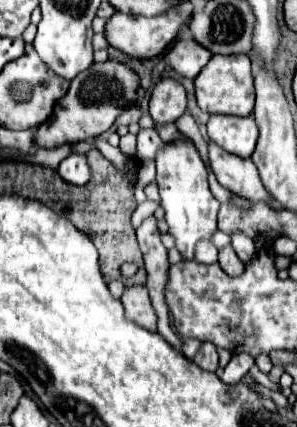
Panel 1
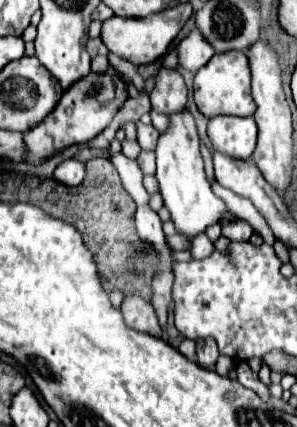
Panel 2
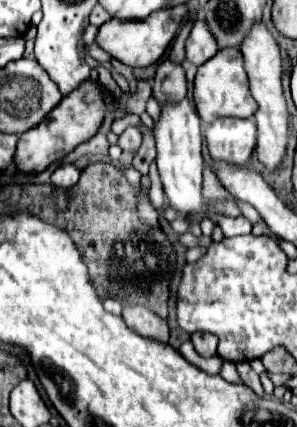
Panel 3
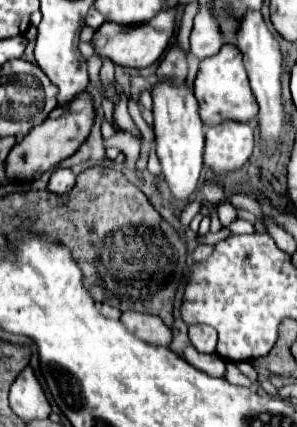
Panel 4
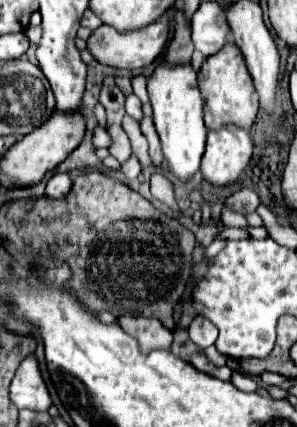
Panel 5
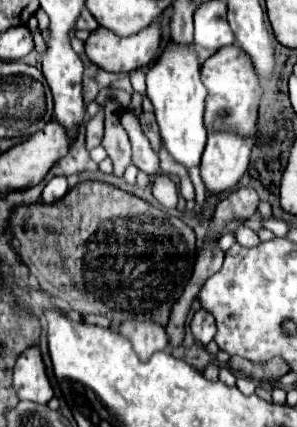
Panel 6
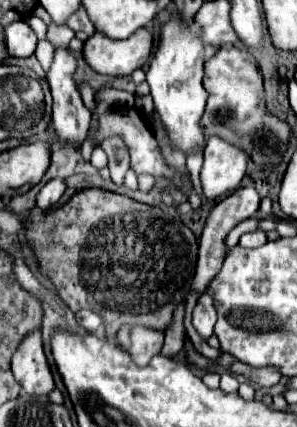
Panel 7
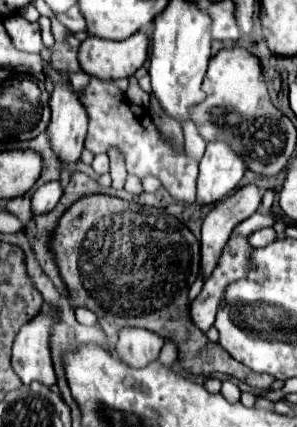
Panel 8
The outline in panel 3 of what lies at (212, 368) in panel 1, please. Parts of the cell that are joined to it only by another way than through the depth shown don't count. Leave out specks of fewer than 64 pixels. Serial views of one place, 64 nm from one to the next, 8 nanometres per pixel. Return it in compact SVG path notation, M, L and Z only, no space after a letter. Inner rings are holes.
M194 332L192 334L192 344L196 348L196 352L204 358L210 358L216 354L216 346L218 346L218 340L216 336L212 336L210 332Z

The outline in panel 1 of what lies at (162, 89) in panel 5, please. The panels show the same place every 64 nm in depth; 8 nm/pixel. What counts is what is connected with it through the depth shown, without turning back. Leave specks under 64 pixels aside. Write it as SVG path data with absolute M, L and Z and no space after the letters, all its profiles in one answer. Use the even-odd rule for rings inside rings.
M180 134L178 140L164 144L156 154L156 182L160 186L160 202L166 212L166 224L170 226L170 234L176 238L176 248L184 256L184 260L194 258L194 246L202 238L210 238L216 230L216 216L220 202L212 196L208 188L206 166L194 148L194 142Z

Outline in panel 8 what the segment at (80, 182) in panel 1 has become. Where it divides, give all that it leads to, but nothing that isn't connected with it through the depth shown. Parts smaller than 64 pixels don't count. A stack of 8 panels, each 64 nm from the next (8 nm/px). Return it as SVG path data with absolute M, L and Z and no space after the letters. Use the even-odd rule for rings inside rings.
M48 182L46 186L40 186L32 196L32 212L34 216L48 214L62 196L62 184L60 182Z

